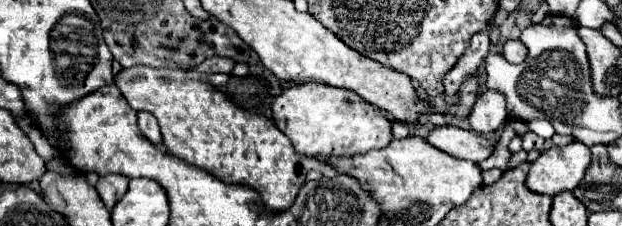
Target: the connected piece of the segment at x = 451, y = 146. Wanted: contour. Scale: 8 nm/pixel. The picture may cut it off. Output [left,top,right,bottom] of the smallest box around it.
[425,125,493,161]

